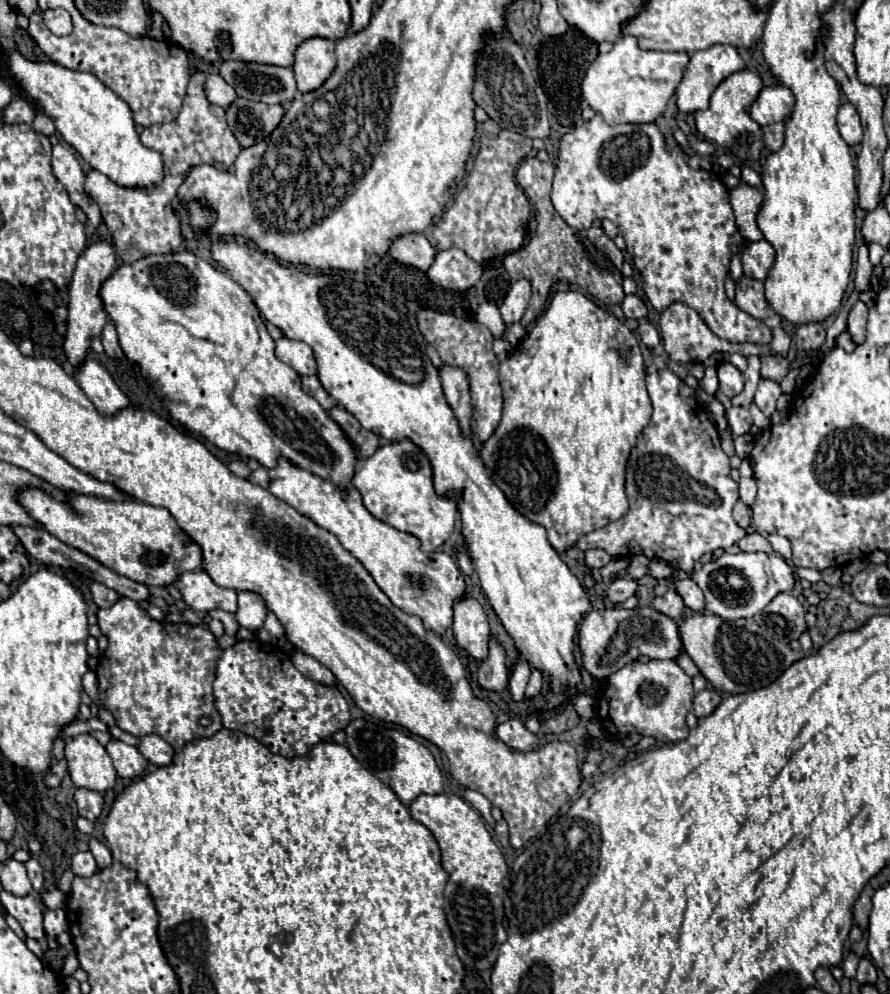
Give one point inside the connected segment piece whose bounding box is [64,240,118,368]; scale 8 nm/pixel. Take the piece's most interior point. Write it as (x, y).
(86, 317)

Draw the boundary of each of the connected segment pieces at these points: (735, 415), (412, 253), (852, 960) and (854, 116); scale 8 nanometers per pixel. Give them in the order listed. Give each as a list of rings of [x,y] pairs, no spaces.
[[[730,408],[728,420],[730,420],[730,430],[734,436],[750,432],[752,424],[750,424],[750,412],[746,408]]]
[[[412,232],[412,234],[404,234],[404,236],[394,238],[390,242],[388,254],[406,266],[414,266],[414,268],[426,272],[434,260],[436,252],[424,234]]]
[[[848,954],[844,964],[842,964],[842,970],[844,970],[844,976],[846,978],[854,978],[856,976],[856,968],[858,968],[858,956],[856,954]]]
[[[842,104],[836,116],[838,122],[838,132],[844,138],[844,142],[848,146],[856,146],[862,140],[862,126],[860,126],[860,118],[858,112],[852,104]]]

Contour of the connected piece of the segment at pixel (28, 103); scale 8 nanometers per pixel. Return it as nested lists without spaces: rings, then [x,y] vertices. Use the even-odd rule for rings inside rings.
[[[16,98],[16,100],[12,100],[6,106],[6,110],[4,110],[4,122],[6,124],[20,124],[20,122],[32,124],[36,114],[38,114],[38,110],[36,110],[32,100],[28,100],[28,98]]]

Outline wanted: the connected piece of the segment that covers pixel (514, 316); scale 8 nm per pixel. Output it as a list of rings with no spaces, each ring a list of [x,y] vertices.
[[[528,280],[514,282],[512,288],[510,288],[510,292],[506,294],[502,306],[500,306],[502,320],[506,324],[520,322],[526,306],[528,306],[528,300],[530,300],[530,284],[528,284]]]

